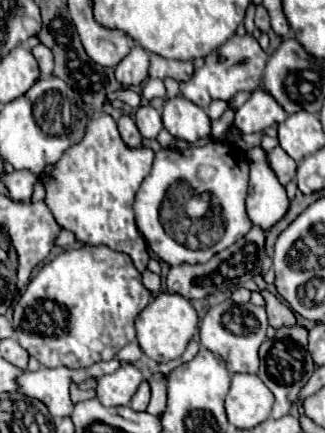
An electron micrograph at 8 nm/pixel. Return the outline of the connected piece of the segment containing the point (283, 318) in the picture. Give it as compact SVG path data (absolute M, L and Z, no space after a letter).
M263 289L263 291L259 291L259 293L261 293L263 299L265 299L267 319L269 319L269 325L271 325L271 327L279 329L279 327L283 327L283 325L295 325L295 323L297 323L295 313L291 311L291 307L289 307L285 301L281 301L277 295L269 293L267 289Z

